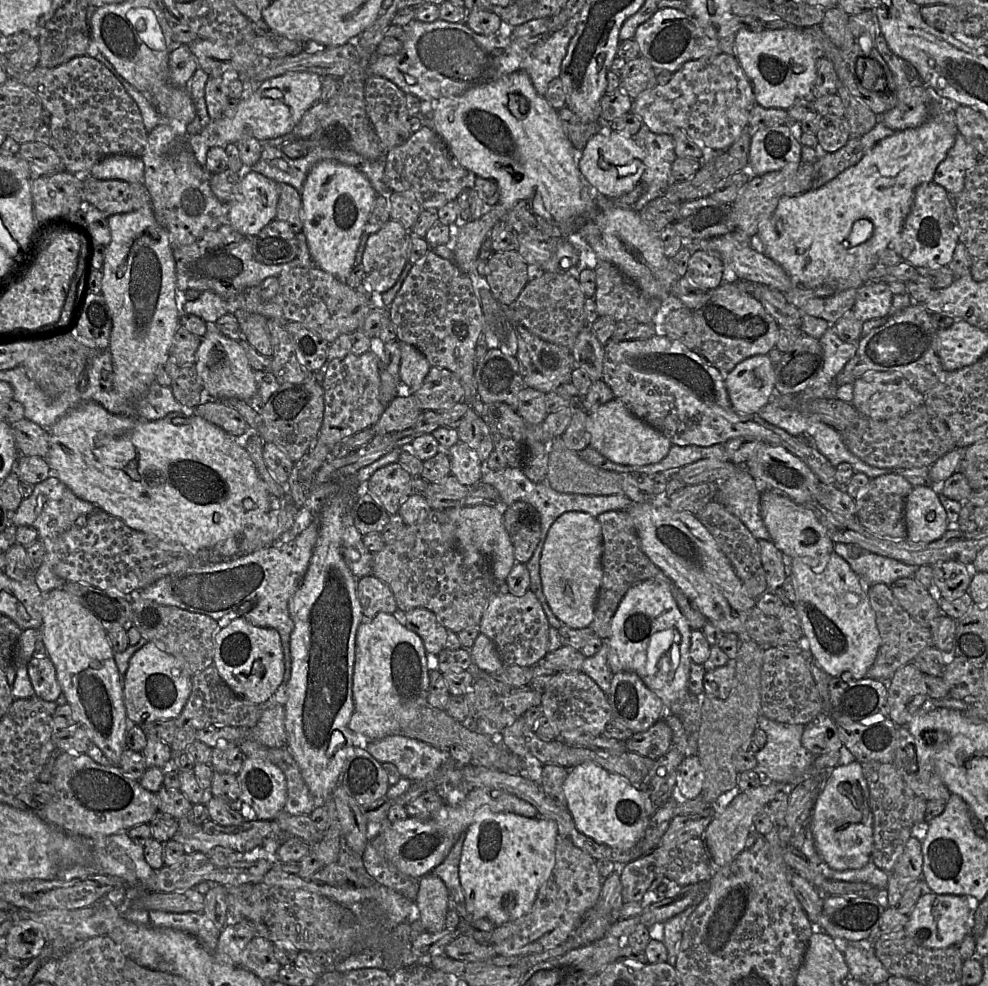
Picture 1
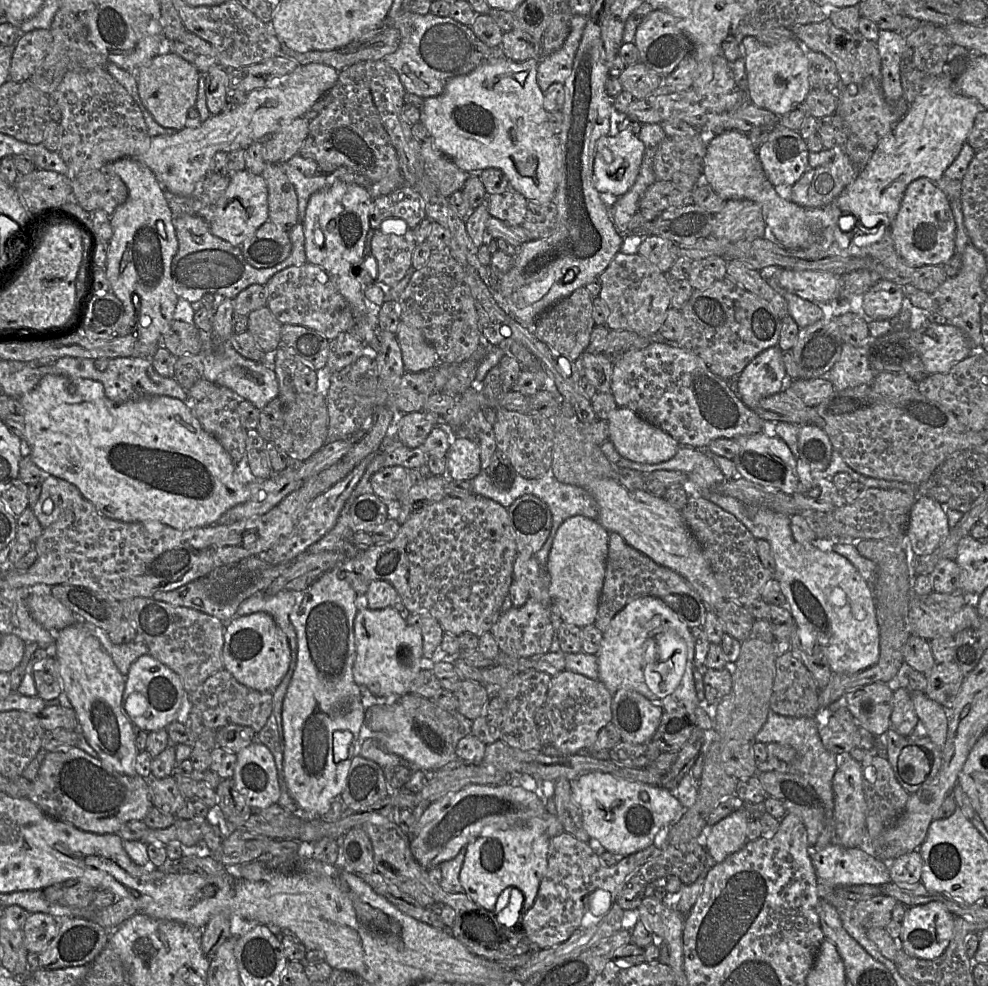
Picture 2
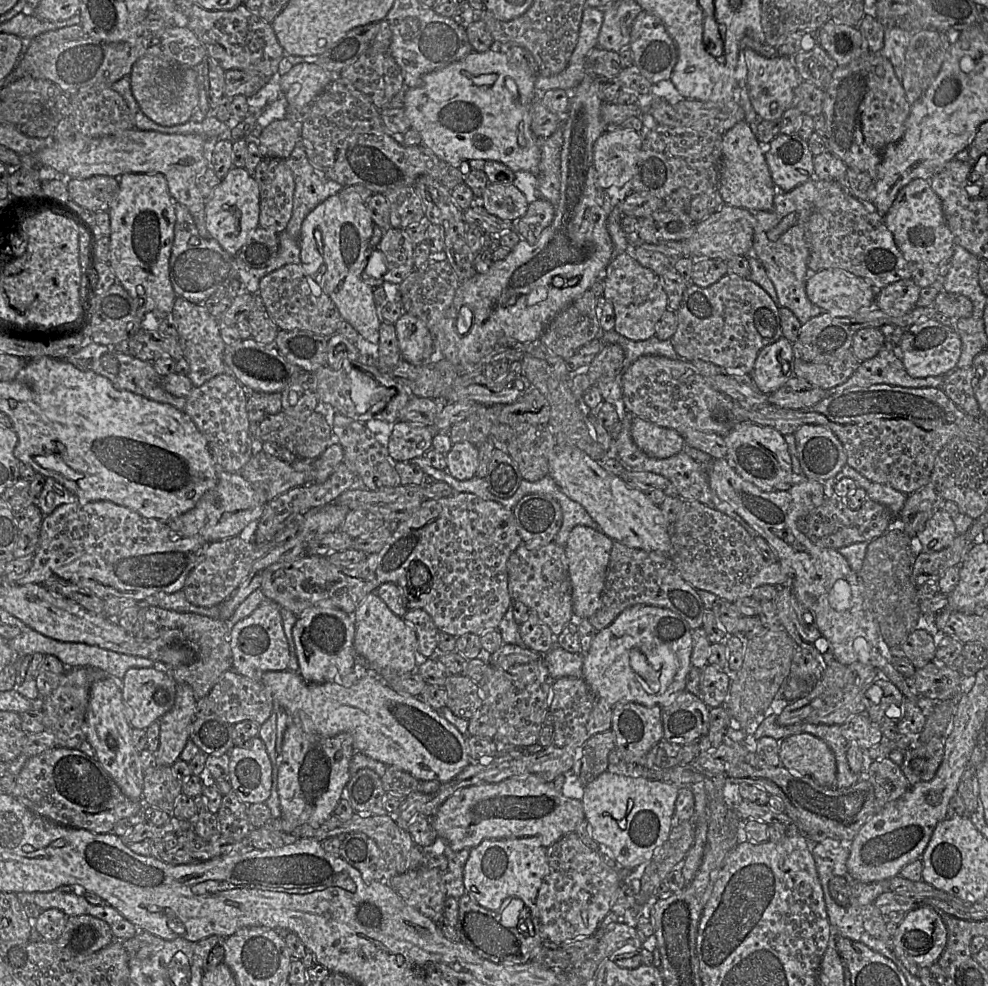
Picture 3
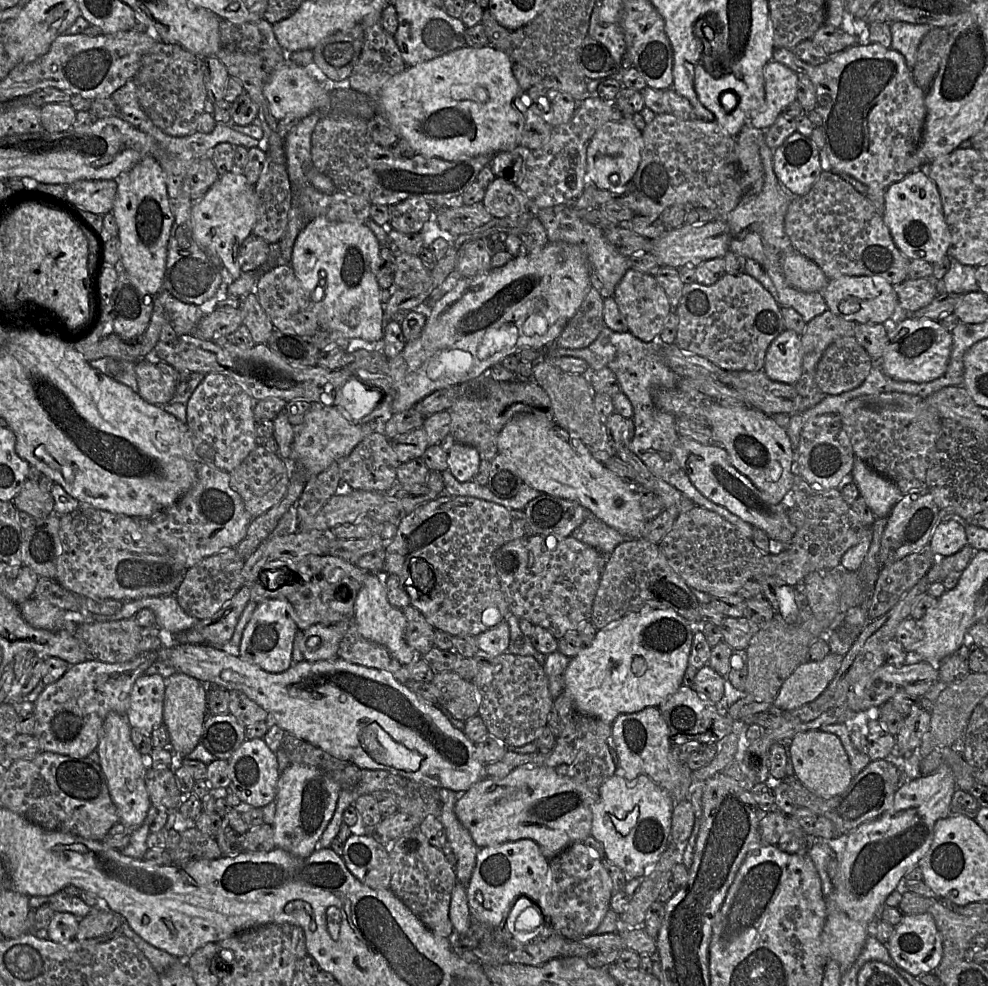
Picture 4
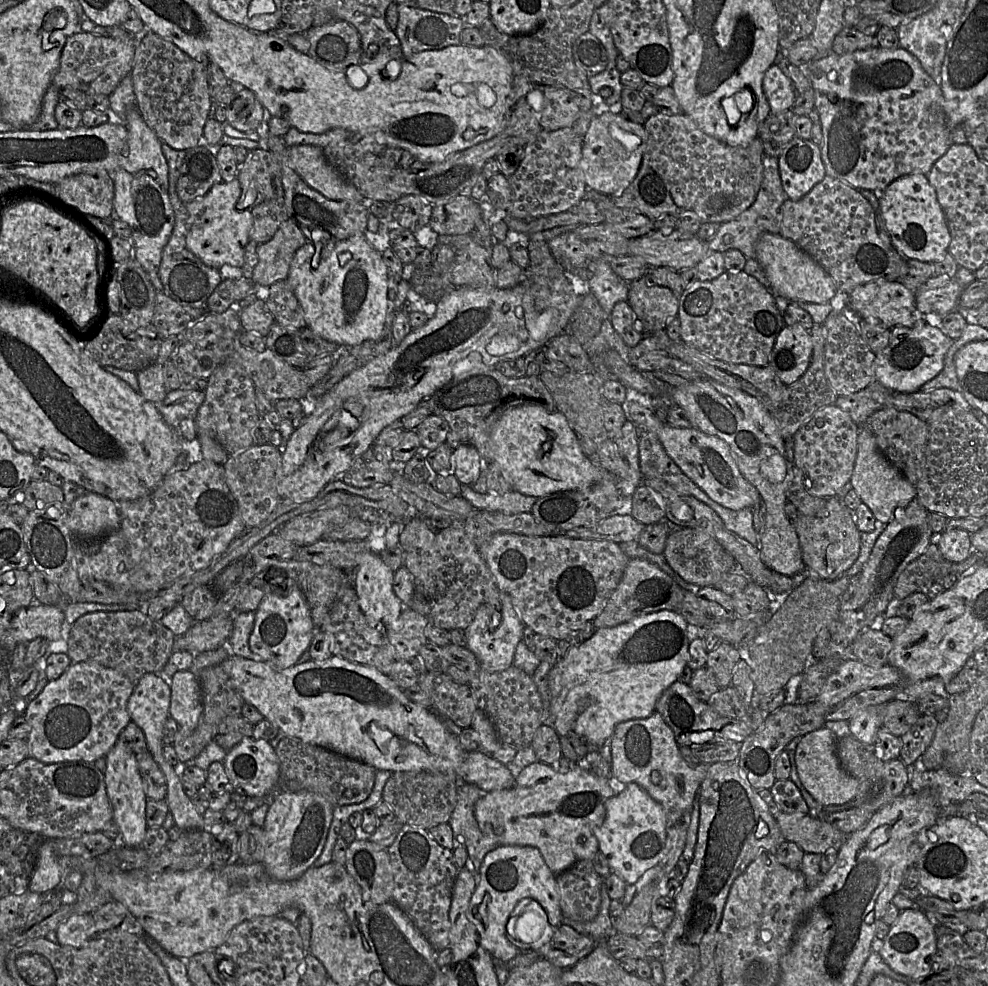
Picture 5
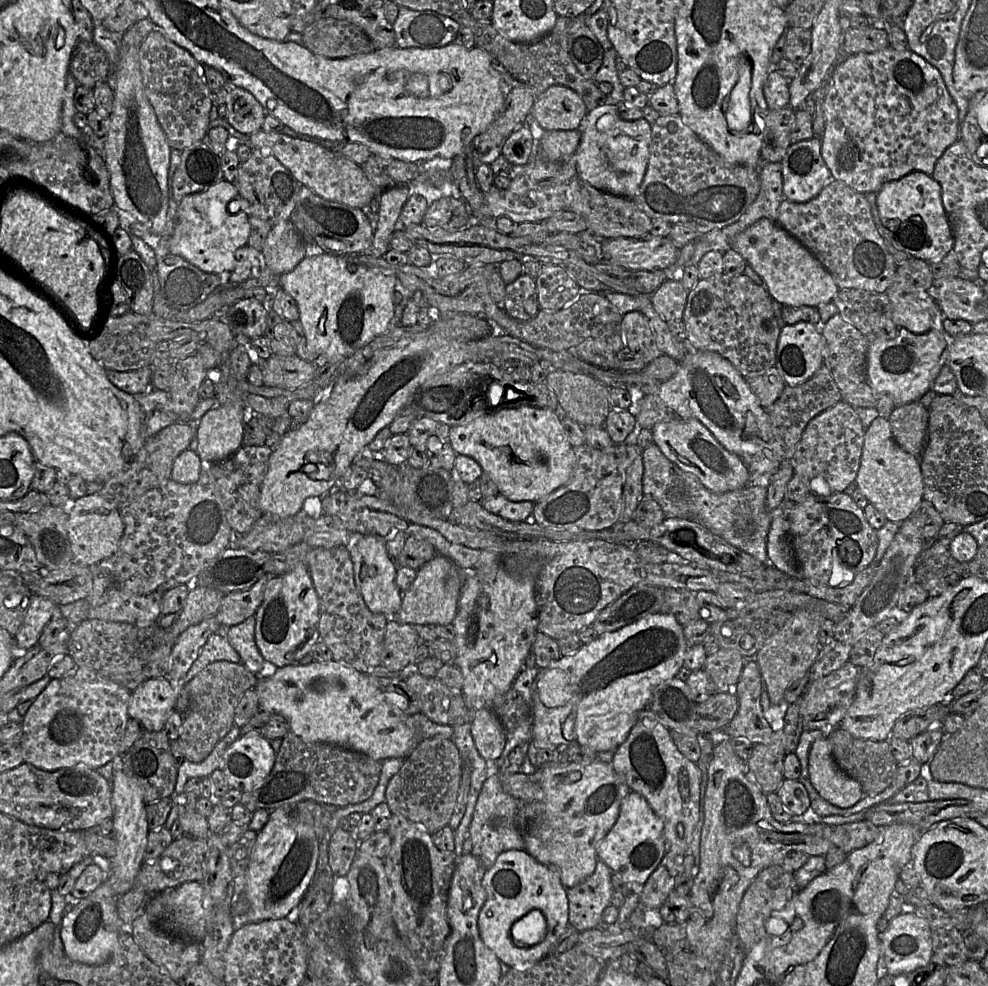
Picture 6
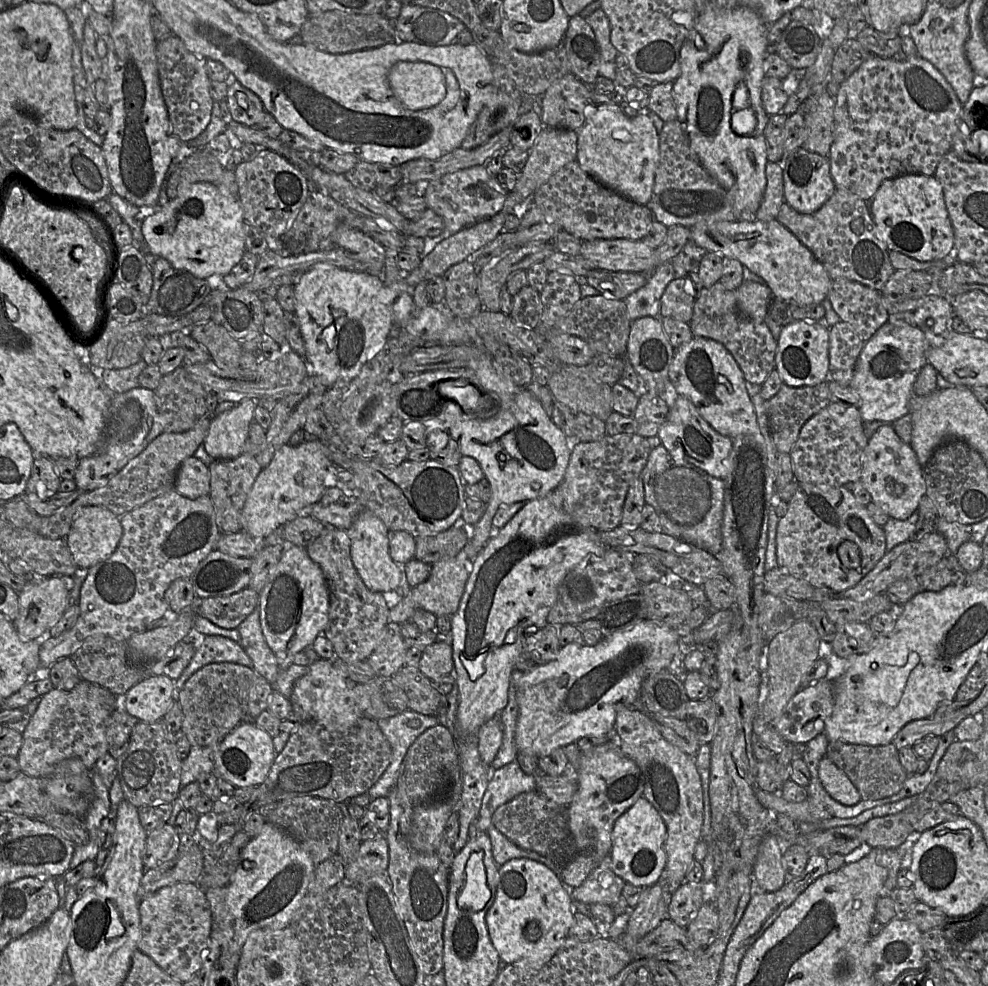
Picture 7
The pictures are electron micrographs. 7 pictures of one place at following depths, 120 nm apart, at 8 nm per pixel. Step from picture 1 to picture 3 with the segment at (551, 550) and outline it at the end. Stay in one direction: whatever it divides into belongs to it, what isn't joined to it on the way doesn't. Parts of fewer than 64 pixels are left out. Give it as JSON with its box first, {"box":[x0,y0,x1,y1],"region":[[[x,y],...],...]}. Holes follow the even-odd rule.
{"box":[564,525,613,621],"region":[[[582,525],[575,526],[569,535],[564,549],[568,562],[572,608],[576,621],[588,619],[601,607],[613,542],[603,532]]]}

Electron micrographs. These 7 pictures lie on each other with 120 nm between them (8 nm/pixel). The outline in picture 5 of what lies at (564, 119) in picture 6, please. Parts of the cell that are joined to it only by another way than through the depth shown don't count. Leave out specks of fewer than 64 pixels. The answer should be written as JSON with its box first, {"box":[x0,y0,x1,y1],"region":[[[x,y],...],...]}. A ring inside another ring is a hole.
{"box":[539,87,579,131],"region":[[[546,87],[539,119],[542,130],[555,131],[572,126],[579,116],[579,110],[569,90]]]}

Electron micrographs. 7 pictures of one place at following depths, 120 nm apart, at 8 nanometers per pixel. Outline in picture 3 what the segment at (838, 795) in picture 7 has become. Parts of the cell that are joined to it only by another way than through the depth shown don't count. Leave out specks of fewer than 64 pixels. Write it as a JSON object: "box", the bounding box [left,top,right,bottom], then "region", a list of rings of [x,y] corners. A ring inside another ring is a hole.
{"box":[780,733,837,787],"region":[[[799,733],[780,741],[781,765],[794,773],[812,777],[824,787],[834,787],[837,766],[829,746],[820,738]]]}

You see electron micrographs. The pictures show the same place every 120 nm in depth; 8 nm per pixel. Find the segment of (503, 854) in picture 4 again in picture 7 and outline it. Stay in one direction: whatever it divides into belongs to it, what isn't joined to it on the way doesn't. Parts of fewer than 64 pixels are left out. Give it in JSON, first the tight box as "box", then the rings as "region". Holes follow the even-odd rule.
{"box":[485,858,574,969],"region":[[[514,858],[498,868],[499,882],[496,897],[487,910],[485,923],[492,945],[499,958],[508,965],[522,969],[540,969],[547,964],[559,950],[565,939],[570,935],[574,924],[574,901],[570,889],[564,885],[560,876],[549,867],[528,858]],[[531,924],[537,924],[538,936],[534,936]]]}

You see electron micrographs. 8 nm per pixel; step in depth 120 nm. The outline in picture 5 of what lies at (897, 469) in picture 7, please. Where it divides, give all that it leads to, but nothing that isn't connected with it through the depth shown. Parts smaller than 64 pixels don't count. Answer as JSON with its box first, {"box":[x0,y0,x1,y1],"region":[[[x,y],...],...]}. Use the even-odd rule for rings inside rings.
{"box":[850,427,917,524],"region":[[[867,427],[859,428],[857,454],[850,483],[862,503],[869,507],[876,521],[884,524],[893,519],[896,508],[907,505],[917,495],[915,486],[880,452],[874,434]]]}

